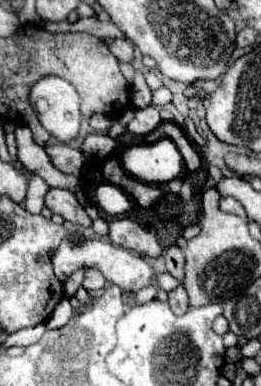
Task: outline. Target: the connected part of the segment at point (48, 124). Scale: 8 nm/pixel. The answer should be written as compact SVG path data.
M56 75L42 77L30 91L30 103L52 137L62 143L78 137L80 97L68 81Z

